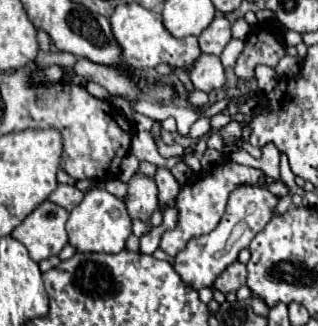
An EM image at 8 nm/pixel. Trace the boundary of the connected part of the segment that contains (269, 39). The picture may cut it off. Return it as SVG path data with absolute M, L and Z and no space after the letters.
M256 23L244 41L244 49L234 65L234 73L242 81L254 79L256 65L276 67L286 55L286 45L282 43L282 33L272 23Z

